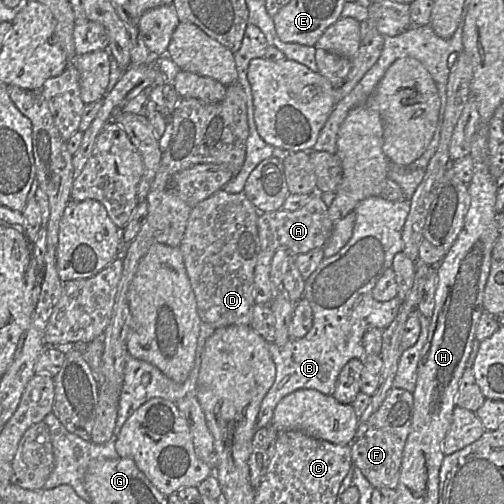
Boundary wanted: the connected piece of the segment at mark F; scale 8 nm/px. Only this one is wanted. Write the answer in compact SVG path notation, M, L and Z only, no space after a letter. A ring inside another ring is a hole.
M391 388L378 410L367 421L362 437L356 437L352 442L352 464L360 469L374 488L397 488L403 450L411 429L413 412L413 394L404 389Z

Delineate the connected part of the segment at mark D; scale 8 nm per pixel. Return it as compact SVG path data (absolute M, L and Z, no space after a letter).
M219 190L191 207L179 249L201 324L208 324L215 330L230 325L250 325L255 304L254 270L260 252L258 215L243 192Z

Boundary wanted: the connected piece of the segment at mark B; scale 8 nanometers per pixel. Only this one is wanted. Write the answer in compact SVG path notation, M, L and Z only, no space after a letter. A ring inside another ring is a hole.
M371 196L358 203L354 212L356 220L350 240L335 255L324 258L305 282L302 298L308 301L313 311L313 325L301 339L290 339L282 347L270 343L269 350L276 366L275 381L263 398L256 420L256 429L271 423L279 402L299 389L314 389L325 395L332 395L342 368L354 358L365 360L362 337L371 328L385 330L399 312L403 300L398 297L387 302L376 301L372 290L384 272L393 264L397 253L402 252L402 229L410 211L410 201L389 201Z

